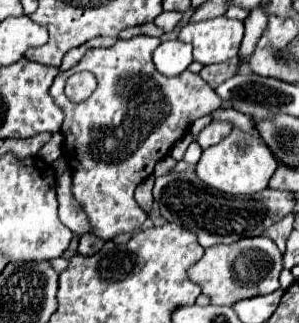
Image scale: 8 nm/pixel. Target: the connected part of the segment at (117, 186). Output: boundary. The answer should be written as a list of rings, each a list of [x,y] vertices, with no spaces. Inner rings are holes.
[[[136,36],[130,40],[118,40],[112,48],[92,48],[84,54],[84,58],[72,68],[56,76],[50,94],[54,102],[64,110],[66,120],[62,124],[62,136],[64,136],[64,160],[68,164],[68,170],[74,180],[74,198],[82,204],[84,212],[88,214],[88,220],[94,228],[94,234],[112,240],[120,232],[136,232],[142,222],[148,218],[148,214],[138,206],[134,200],[134,190],[140,182],[144,182],[148,176],[152,176],[154,166],[158,160],[166,158],[172,144],[190,132],[190,126],[194,120],[212,114],[220,108],[220,98],[216,92],[198,76],[188,72],[182,72],[180,76],[168,78],[162,76],[152,62],[152,52],[160,44],[160,38],[152,36]],[[82,70],[90,70],[98,82],[96,90],[90,94],[90,98],[74,104],[64,94],[66,80]]]

